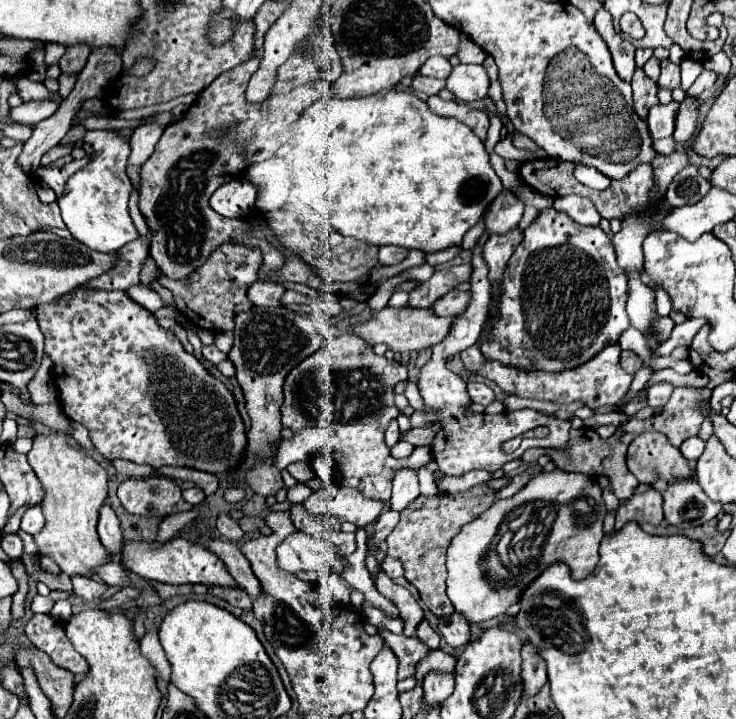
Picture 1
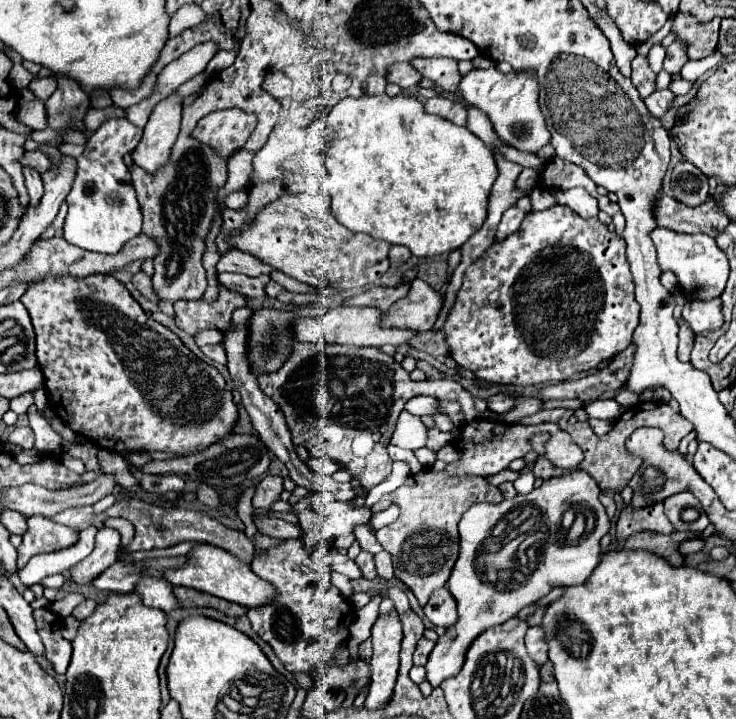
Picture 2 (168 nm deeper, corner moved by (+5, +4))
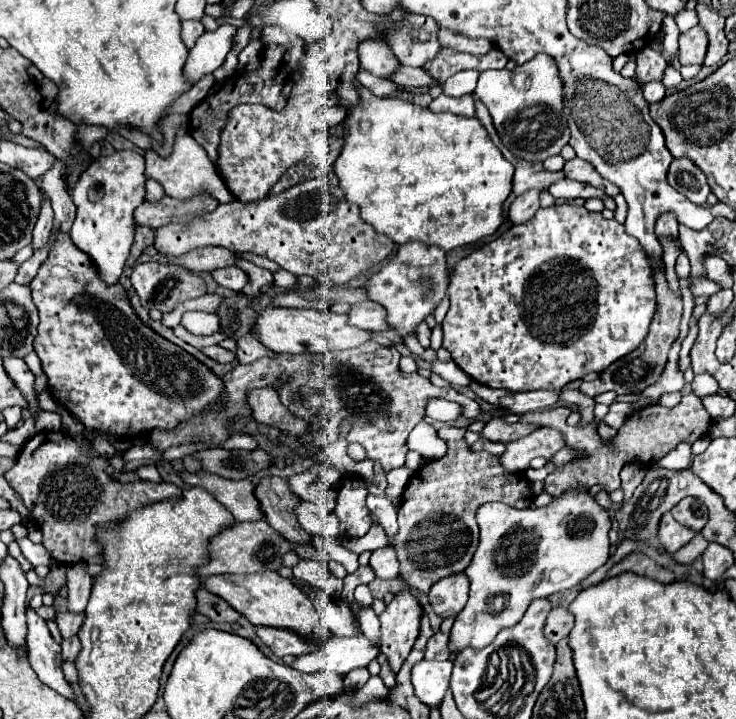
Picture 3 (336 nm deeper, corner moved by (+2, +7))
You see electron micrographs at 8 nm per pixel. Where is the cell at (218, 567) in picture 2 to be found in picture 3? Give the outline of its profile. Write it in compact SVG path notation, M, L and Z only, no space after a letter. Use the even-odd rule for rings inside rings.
M263 570L263 572L245 574L245 576L241 576L241 574L215 574L211 578L203 578L201 586L205 590L221 596L225 602L229 602L251 624L289 628L289 630L299 632L301 636L315 640L315 642L325 642L325 638L327 638L329 630L323 624L321 616L315 612L309 596L305 596L297 586L291 584L289 578L283 578L277 572Z

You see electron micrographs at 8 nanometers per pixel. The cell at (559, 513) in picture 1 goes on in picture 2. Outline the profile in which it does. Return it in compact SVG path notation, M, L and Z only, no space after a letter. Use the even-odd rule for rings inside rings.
M574 471L564 477L548 479L540 487L536 487L530 495L518 495L514 499L504 499L502 503L476 503L472 505L460 521L460 557L454 565L454 571L448 579L450 593L458 601L458 623L448 627L442 637L438 637L434 651L426 663L428 681L432 687L438 687L446 677L454 677L460 673L462 663L466 661L466 647L490 627L502 625L512 619L526 605L536 603L544 595L550 593L552 587L572 587L582 585L596 565L600 563L600 539L610 531L610 519L604 511L604 505L598 501L600 487L586 471ZM570 509L582 511L582 541L574 541L568 537L568 529L564 529L562 517Z

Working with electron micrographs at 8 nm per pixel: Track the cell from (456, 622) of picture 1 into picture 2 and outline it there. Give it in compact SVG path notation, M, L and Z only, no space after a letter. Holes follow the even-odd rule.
M442 587L440 591L434 591L434 595L430 595L428 603L424 605L424 615L436 627L450 627L456 621L456 617L458 617L456 601L450 595L448 587Z

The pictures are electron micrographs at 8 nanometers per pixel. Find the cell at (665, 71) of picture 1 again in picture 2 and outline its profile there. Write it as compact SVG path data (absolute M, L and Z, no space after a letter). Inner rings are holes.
M674 41L668 49L666 49L666 59L664 59L664 69L670 75L678 75L680 69L686 65L688 55L686 55L686 43L682 41Z

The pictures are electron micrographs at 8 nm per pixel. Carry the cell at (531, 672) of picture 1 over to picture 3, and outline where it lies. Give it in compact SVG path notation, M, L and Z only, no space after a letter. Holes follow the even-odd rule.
M555 608L547 616L543 634L555 646L559 640L569 636L571 628L573 628L573 616L569 616L569 612L565 608Z

